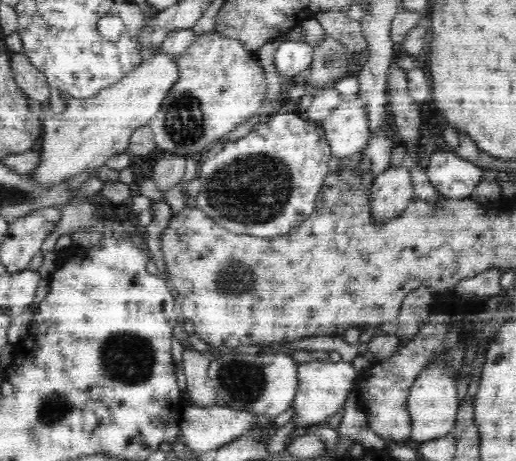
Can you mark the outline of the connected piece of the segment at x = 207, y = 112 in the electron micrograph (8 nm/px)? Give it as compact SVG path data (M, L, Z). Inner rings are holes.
M215 31L197 36L178 61L180 69L177 81L171 91L168 91L159 113L148 123L148 126L152 129L157 149L175 155L205 154L213 150L220 138L231 133L239 125L243 125L245 121L249 121L261 109L267 97L265 73L259 62L253 59L253 53L245 49L238 39Z

